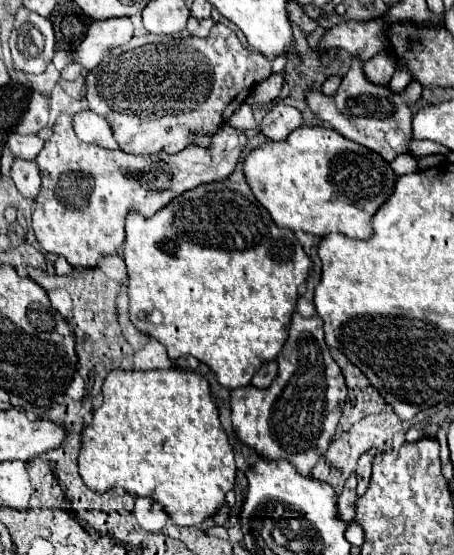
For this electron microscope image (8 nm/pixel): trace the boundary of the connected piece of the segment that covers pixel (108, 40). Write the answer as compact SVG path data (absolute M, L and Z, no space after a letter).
M104 19L94 21L88 27L86 39L76 51L76 61L86 69L94 69L104 55L132 39L132 21L130 19Z

